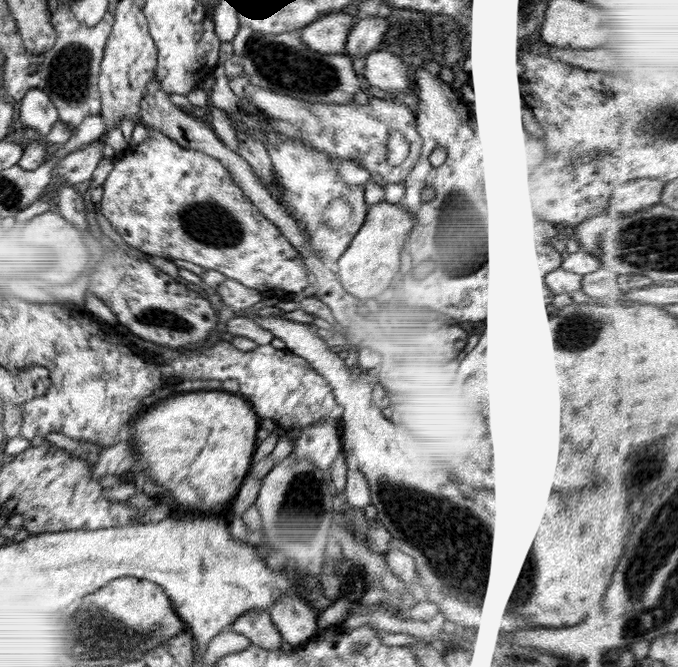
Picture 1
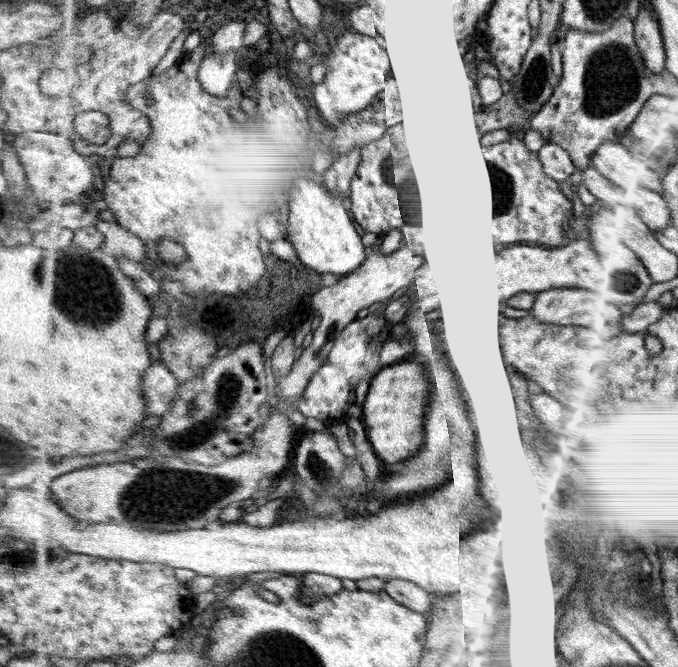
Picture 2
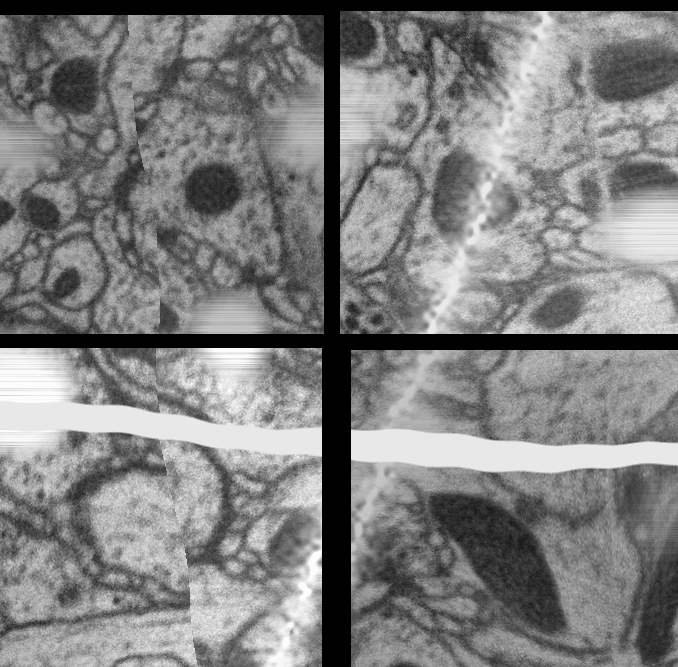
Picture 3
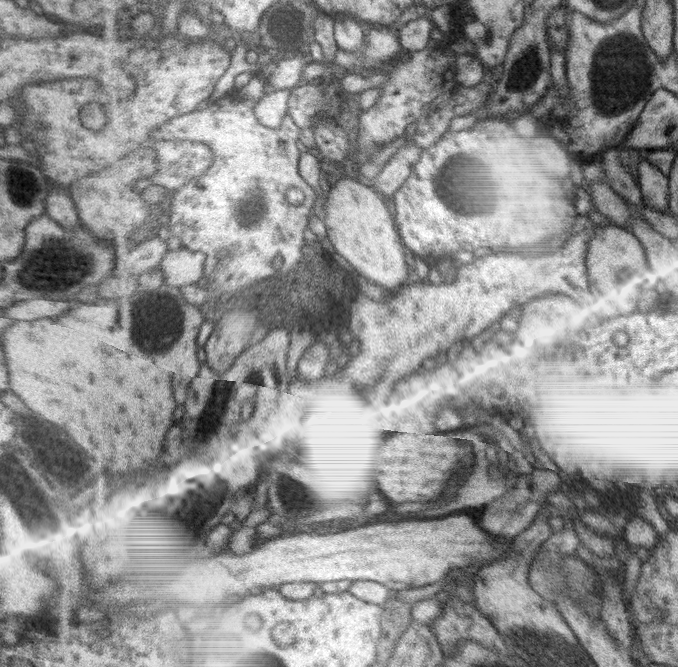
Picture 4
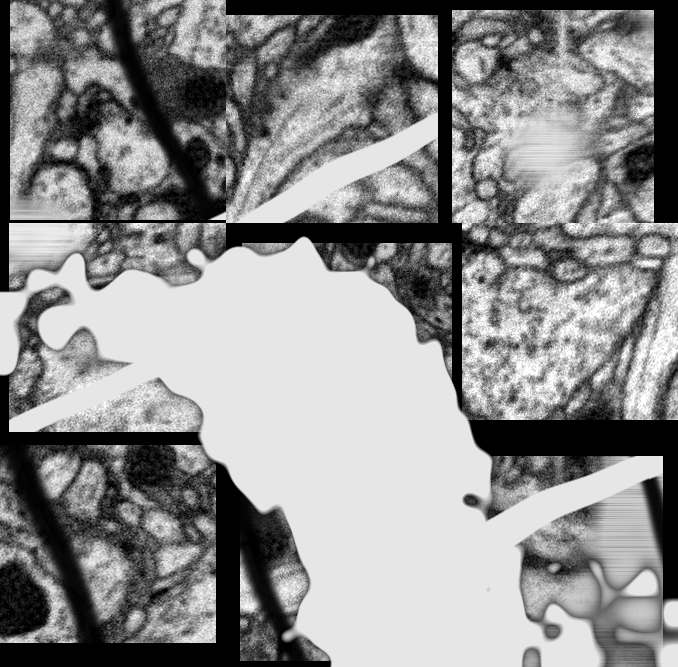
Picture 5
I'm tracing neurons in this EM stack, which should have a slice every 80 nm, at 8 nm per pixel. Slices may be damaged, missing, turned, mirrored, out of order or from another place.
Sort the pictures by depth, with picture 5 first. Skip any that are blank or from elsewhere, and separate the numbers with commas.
5, 2, 4, 1, 3

